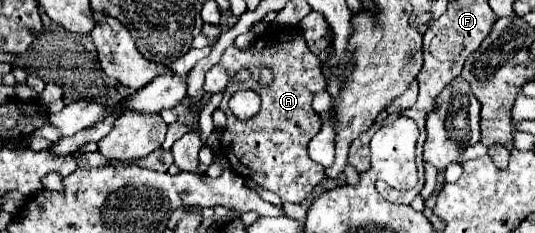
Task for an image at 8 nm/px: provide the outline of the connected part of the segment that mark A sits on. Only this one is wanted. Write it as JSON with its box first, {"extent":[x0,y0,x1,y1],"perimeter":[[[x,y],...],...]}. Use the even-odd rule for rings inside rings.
{"extent":[220,29,326,203],"perimeter":[[[290,29],[290,33],[280,31],[276,35],[268,35],[266,31],[258,35],[246,51],[232,45],[224,51],[220,63],[226,67],[228,75],[234,75],[242,67],[252,73],[250,81],[236,83],[224,91],[220,109],[226,113],[228,125],[220,139],[222,153],[230,161],[232,169],[242,177],[256,181],[260,187],[276,193],[282,201],[302,203],[326,177],[324,167],[308,157],[308,141],[320,131],[320,115],[314,113],[312,99],[316,93],[326,91],[326,79],[318,75],[320,59],[306,47],[304,39],[294,35]],[[262,67],[268,67],[274,73],[274,81],[270,85],[260,83]],[[240,89],[252,89],[262,97],[262,109],[250,121],[238,121],[228,109],[228,99]]]}

